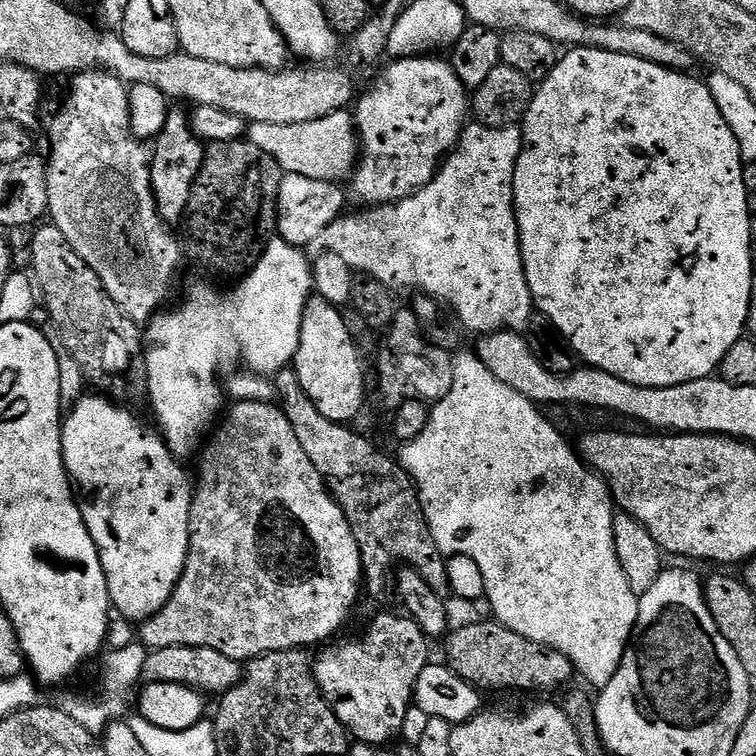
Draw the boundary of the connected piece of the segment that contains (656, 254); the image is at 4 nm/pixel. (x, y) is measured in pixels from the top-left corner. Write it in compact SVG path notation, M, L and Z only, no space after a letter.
M574 48L565 53L565 56L563 53L557 59L554 70L550 70L548 77L539 81L538 87L533 91L532 101L522 121L524 150L516 159L514 182L512 183L516 221L520 231L520 253L535 311L541 316L550 318L550 322L554 322L556 329L564 335L566 342L570 342L577 357L587 367L597 368L606 374L614 374L614 378L622 378L622 382L630 382L634 386L646 386L647 388L665 388L666 386L682 386L682 382L694 382L711 376L719 369L722 358L726 358L730 346L734 346L745 335L750 302L754 298L754 292L752 292L752 224L754 224L754 218L748 213L748 191L744 181L746 162L740 157L738 138L734 138L734 130L730 130L730 126L726 126L726 118L722 118L718 105L714 102L714 94L710 94L708 85L703 79L695 80L688 72L676 72L672 68L663 68L654 62L642 62L642 58L634 58L626 54L610 54L606 50L597 48Z

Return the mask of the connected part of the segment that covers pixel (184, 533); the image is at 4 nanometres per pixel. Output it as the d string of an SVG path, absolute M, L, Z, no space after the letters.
M85 394L63 417L60 437L68 479L78 493L80 513L90 538L100 551L112 607L128 620L143 622L168 604L174 594L188 553L193 485L179 459L173 456L155 427L147 428L132 412L111 404L104 394Z

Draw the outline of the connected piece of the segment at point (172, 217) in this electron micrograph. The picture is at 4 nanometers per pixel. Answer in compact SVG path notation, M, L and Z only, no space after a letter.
M169 111L166 126L154 138L154 145L150 152L152 162L152 193L161 218L169 226L176 226L183 221L186 206L190 202L190 190L194 190L194 182L198 178L198 170L202 170L205 145L192 129L189 113Z

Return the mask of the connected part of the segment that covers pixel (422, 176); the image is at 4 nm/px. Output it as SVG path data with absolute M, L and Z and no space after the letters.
M431 55L423 56L405 56L396 58L391 61L392 65L381 74L376 80L376 85L365 94L361 95L355 101L354 119L358 129L358 163L350 177L350 185L352 184L352 192L360 200L365 200L365 205L368 206L392 206L397 202L405 200L407 196L412 196L418 189L425 186L436 177L440 170L442 161L447 157L448 153L455 148L459 142L461 134L464 133L464 125L470 116L470 92L464 87L464 84L458 78L458 74L454 74L451 63L447 59L432 60Z

